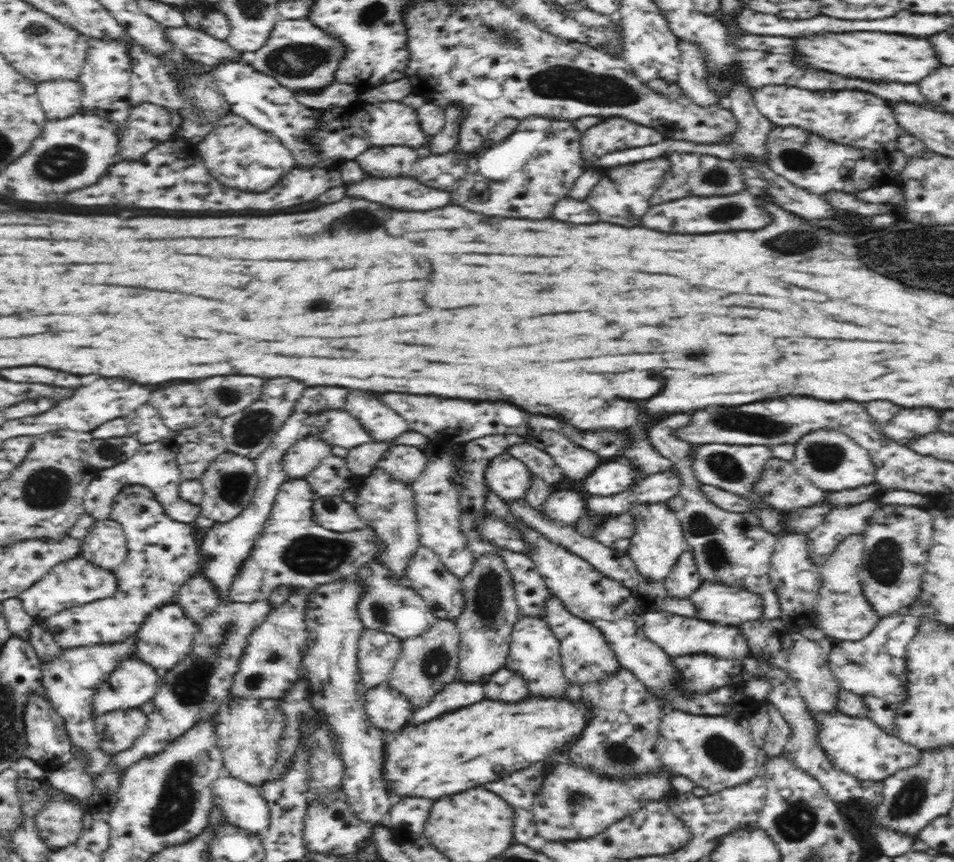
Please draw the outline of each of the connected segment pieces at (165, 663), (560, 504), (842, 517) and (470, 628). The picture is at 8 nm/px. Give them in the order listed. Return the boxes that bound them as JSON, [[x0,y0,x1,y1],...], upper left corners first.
[[134,601,197,674],[542,492,585,526],[806,502,882,566],[455,554,519,682]]

